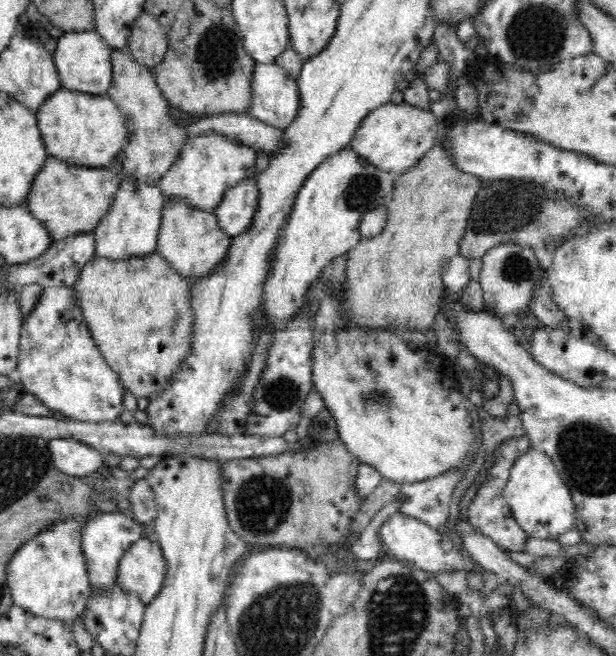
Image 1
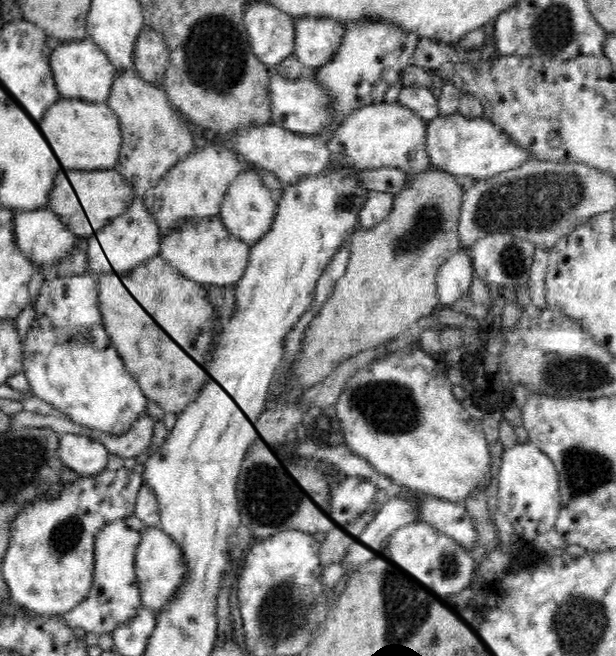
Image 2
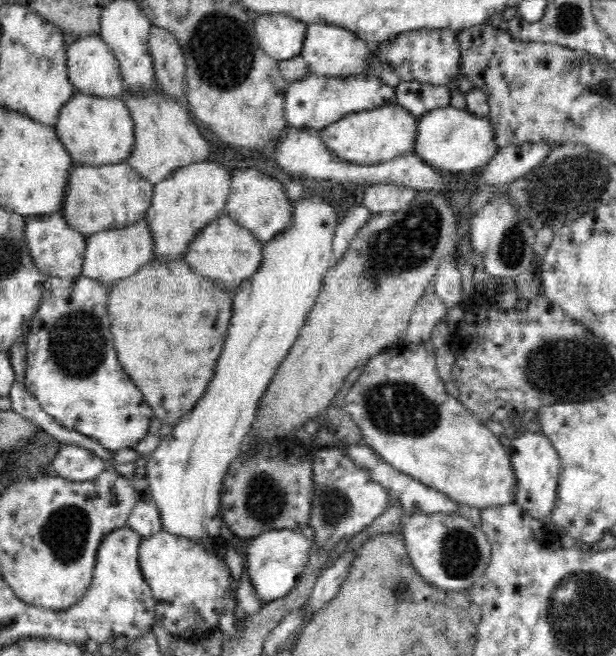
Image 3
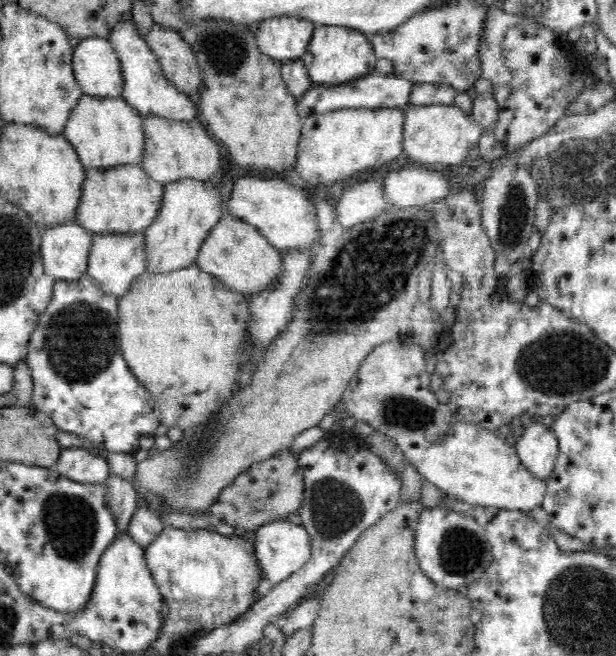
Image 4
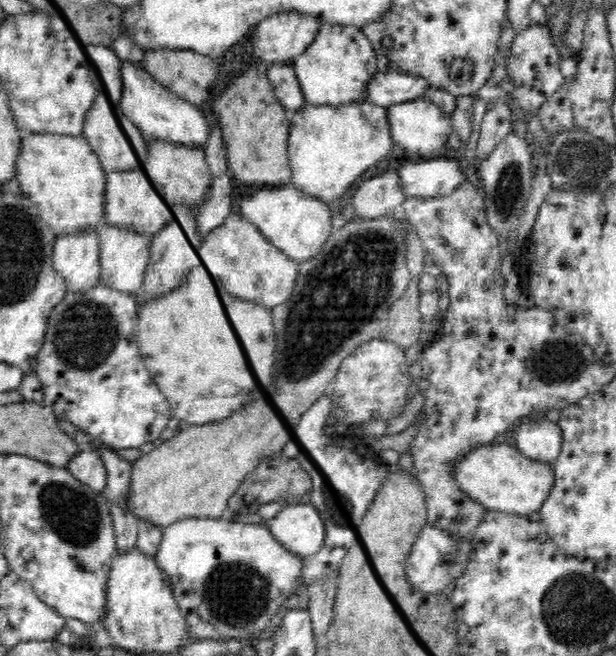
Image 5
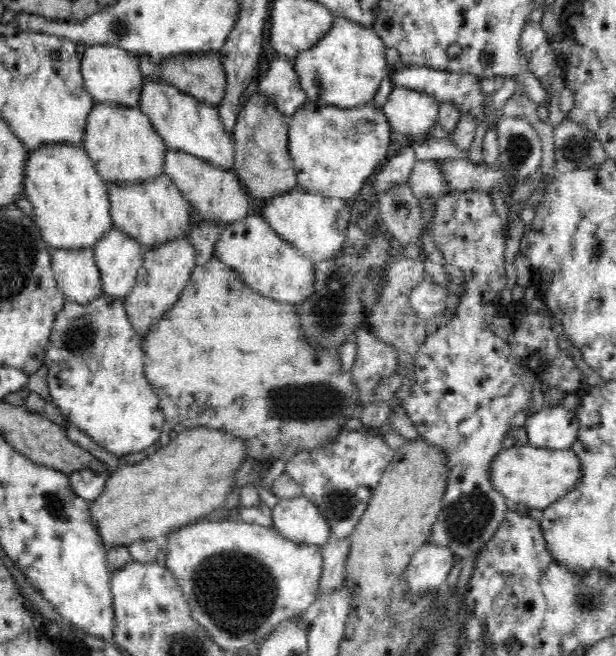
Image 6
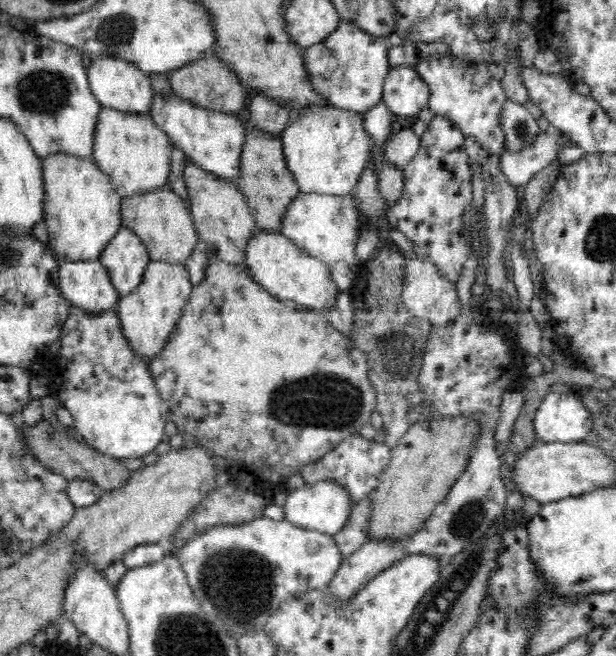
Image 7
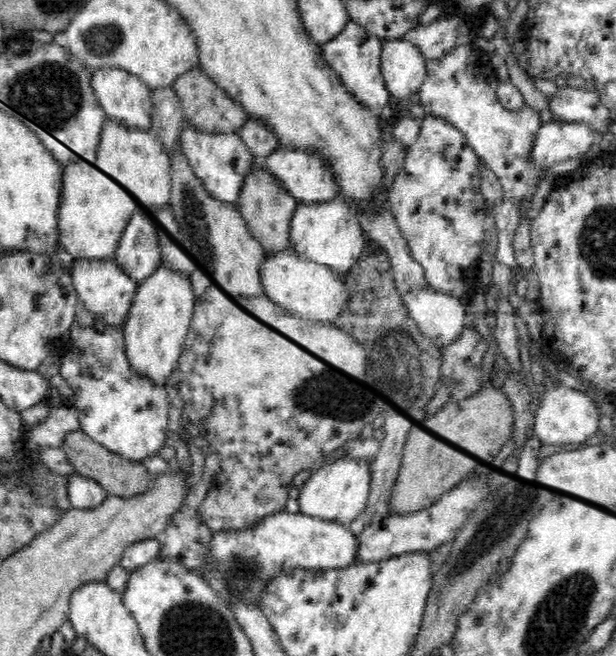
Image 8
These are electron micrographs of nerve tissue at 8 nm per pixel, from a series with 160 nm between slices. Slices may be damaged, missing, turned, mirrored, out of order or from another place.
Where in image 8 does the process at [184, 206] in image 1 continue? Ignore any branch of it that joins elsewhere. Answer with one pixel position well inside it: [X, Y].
[313, 292]

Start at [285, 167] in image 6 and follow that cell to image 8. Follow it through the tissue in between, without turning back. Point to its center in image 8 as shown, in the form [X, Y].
[269, 210]

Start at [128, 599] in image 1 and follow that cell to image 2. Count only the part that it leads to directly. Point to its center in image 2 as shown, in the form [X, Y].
[131, 642]

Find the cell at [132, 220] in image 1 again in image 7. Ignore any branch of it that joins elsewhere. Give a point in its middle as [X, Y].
[126, 257]

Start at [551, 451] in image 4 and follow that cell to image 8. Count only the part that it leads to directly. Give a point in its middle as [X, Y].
[564, 416]

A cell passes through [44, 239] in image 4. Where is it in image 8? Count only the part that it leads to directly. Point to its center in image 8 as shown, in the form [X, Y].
[103, 290]

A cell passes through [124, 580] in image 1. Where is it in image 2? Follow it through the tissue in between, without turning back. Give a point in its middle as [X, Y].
[162, 568]

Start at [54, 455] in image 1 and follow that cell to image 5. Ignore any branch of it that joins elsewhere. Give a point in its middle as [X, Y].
[87, 467]

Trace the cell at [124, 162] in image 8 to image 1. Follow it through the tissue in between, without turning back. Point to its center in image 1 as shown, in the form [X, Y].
[85, 130]

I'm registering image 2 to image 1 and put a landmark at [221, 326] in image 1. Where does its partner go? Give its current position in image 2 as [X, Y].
[217, 330]

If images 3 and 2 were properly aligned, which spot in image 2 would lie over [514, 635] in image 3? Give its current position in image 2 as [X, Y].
[506, 642]

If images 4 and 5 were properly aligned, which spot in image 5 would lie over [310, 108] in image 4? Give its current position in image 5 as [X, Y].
[305, 111]

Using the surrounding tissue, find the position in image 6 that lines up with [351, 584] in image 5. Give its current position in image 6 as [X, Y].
[341, 590]

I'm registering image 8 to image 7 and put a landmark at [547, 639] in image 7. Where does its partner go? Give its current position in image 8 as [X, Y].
[551, 633]

